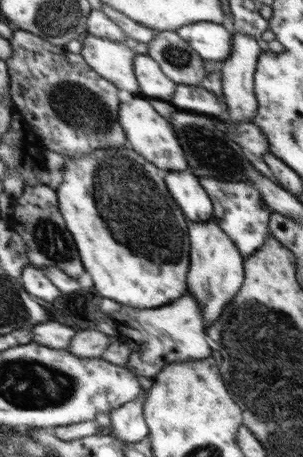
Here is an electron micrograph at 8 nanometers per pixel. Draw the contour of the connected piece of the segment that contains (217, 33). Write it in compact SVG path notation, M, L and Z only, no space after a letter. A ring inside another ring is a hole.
M195 22L179 28L176 33L205 60L222 63L233 55L233 34L221 24Z

